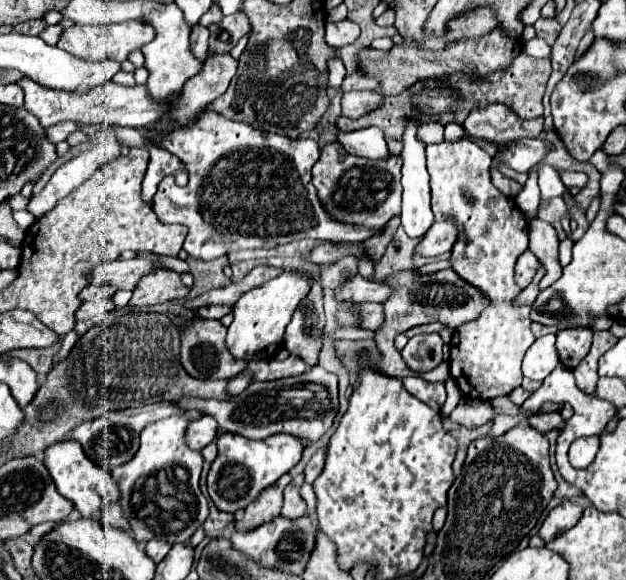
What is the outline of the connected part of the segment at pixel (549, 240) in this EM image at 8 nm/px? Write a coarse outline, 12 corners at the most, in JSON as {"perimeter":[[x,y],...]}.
{"perimeter":[[535,218],[529,222],[529,250],[547,274],[541,290],[561,276],[557,232]]}

